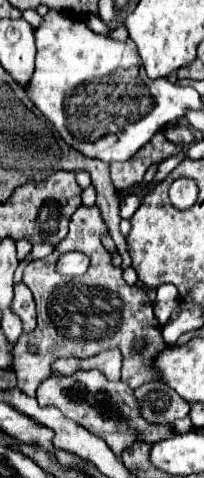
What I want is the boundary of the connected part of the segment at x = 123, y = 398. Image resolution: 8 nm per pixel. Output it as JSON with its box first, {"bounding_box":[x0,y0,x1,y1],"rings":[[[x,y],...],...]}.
{"bounding_box":[37,371,175,459],"rings":[[[77,371],[73,375],[57,375],[51,373],[37,389],[39,405],[53,405],[57,407],[67,419],[75,421],[77,425],[97,433],[103,437],[113,453],[121,459],[123,451],[129,449],[135,441],[137,443],[153,443],[161,439],[169,439],[175,435],[171,423],[147,423],[137,407],[137,399],[133,389],[123,381],[109,381],[101,371]]]}

